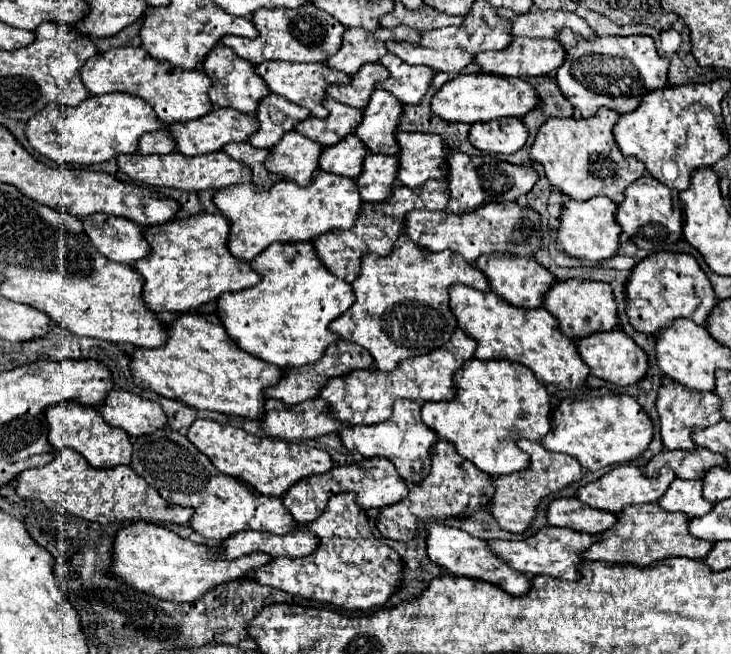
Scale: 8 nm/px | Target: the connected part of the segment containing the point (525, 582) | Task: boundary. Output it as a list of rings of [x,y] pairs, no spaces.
[[[439,522],[427,524],[427,532],[429,532],[429,538],[427,538],[427,554],[429,554],[429,558],[435,564],[449,570],[449,574],[469,576],[469,578],[491,582],[491,584],[503,588],[511,596],[523,596],[523,594],[529,592],[531,578],[517,572],[517,570],[513,570],[505,560],[497,558],[491,552],[491,548],[487,546],[487,540],[475,538],[475,536],[471,536],[471,534],[459,530],[459,528],[451,528],[451,526],[445,526],[445,524],[439,524]]]

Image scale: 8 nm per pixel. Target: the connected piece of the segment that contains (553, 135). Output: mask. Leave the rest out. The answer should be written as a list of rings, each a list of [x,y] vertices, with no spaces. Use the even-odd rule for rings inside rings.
[[[601,108],[597,116],[585,118],[551,118],[539,128],[539,134],[531,146],[531,160],[541,162],[553,188],[563,190],[573,200],[591,200],[595,196],[607,196],[615,204],[623,202],[625,188],[645,174],[645,164],[633,156],[623,156],[615,138],[613,126],[619,114],[609,108]]]

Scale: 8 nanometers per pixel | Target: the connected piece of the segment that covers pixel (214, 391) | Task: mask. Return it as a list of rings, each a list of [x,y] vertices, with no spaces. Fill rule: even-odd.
[[[181,314],[169,324],[169,338],[163,348],[135,350],[131,360],[135,384],[165,398],[181,400],[197,410],[217,410],[249,420],[263,418],[265,388],[275,386],[285,374],[283,368],[251,356],[227,336],[221,322],[209,322],[199,314]]]

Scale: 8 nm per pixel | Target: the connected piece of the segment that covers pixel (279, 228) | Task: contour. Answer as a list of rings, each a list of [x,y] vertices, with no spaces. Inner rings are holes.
[[[317,170],[309,186],[299,186],[291,180],[281,180],[269,190],[249,184],[223,188],[215,194],[215,204],[231,222],[229,250],[239,260],[253,260],[273,242],[301,242],[315,240],[333,230],[349,230],[361,210],[361,196],[357,182],[345,176]]]

